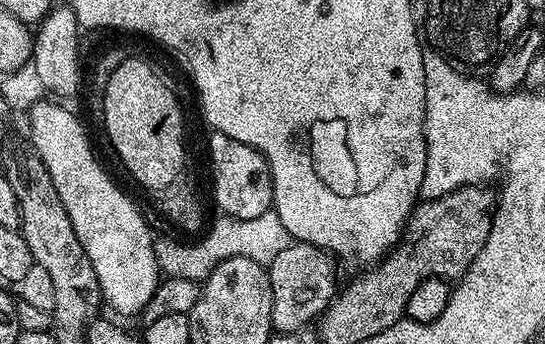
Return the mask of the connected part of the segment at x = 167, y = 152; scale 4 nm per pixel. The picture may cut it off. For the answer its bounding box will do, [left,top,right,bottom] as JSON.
[103,58,184,190]

